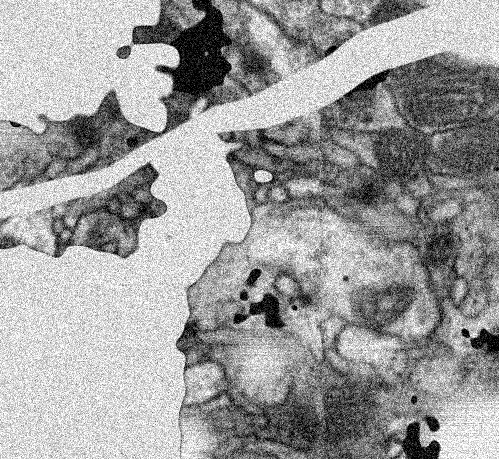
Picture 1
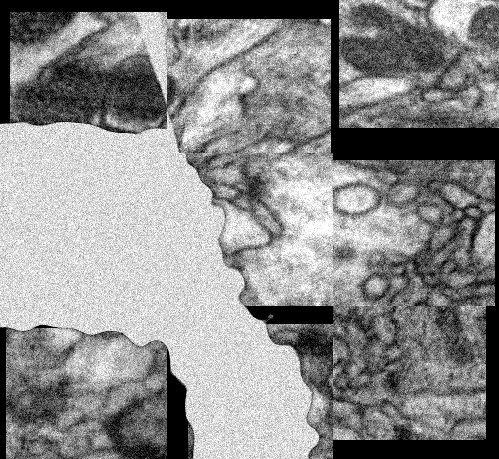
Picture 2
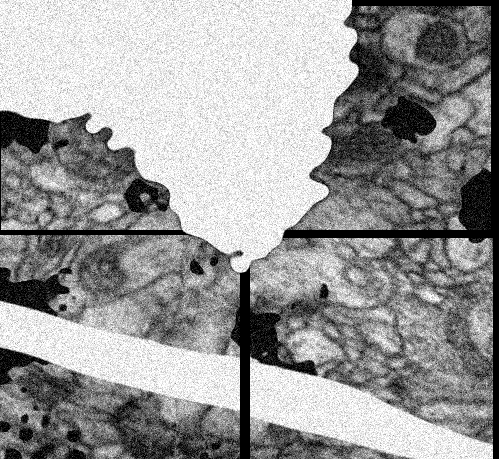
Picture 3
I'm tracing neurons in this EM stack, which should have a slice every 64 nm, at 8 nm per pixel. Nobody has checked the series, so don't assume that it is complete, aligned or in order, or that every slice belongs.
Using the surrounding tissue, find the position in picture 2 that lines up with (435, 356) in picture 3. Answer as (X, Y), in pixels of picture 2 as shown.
(422, 341)

